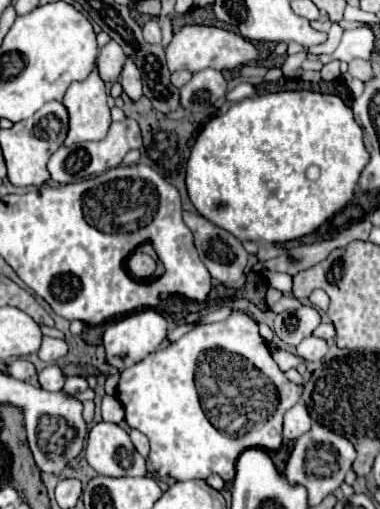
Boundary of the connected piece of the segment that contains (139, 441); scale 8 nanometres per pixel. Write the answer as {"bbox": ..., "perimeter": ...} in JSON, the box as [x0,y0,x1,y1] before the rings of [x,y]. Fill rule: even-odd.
{"bbox":[129,429,149,459],"perimeter":[[[135,429],[129,435],[131,435],[131,441],[133,441],[135,449],[141,453],[143,459],[147,459],[149,457],[149,441],[147,441],[147,437],[141,431],[135,431]]]}

